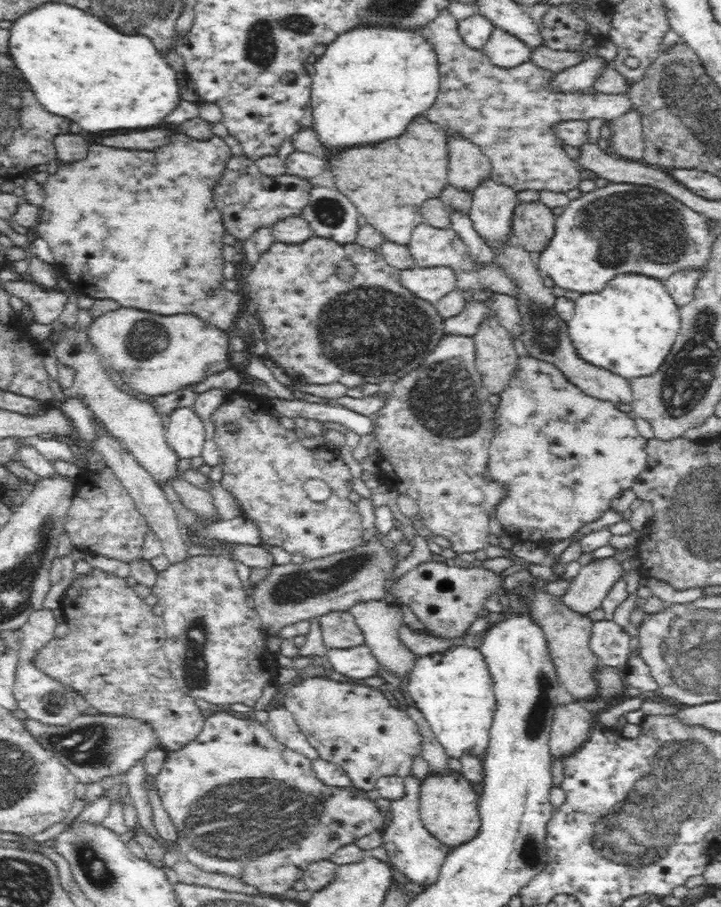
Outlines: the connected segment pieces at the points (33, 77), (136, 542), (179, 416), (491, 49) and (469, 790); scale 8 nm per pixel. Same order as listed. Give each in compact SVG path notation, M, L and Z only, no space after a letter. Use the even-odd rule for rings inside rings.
M46 1L28 9L12 21L9 32L8 56L30 84L38 102L48 112L70 118L88 132L98 134L154 126L162 122L180 100L174 70L166 66L146 36L118 34L100 18L65 1Z
M110 468L102 470L84 469L78 471L75 478L75 496L65 523L66 534L75 548L89 554L100 554L110 559L120 560L125 563L134 563L143 559L147 535L151 532L149 521L138 511L131 493L120 482L120 479Z
M183 406L174 409L170 414L170 424L167 427L166 442L180 458L200 456L206 440L204 421L192 409Z
M494 28L481 52L494 66L514 68L527 62L532 50L514 34Z
M453 770L440 774L430 774L420 780L419 813L432 835L440 842L453 848L464 844L476 836L481 818L479 798L474 792L474 784L462 773Z

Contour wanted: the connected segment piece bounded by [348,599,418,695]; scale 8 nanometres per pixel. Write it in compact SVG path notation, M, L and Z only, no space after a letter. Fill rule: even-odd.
M384 599L367 600L355 602L350 608L349 613L354 617L358 628L364 634L364 645L370 649L370 653L378 661L379 668L383 672L387 672L390 676L401 680L400 686L396 689L402 691L406 695L404 685L408 678L408 674L416 661L418 660L416 654L412 654L400 639L400 628L403 623L403 608L396 602L389 603Z

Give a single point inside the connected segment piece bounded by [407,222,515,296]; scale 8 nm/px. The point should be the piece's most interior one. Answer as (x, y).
(429, 247)

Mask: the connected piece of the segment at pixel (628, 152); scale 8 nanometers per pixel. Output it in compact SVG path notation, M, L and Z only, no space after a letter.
M632 110L608 124L613 130L609 138L610 154L628 161L643 161L647 142L643 139L639 114Z

